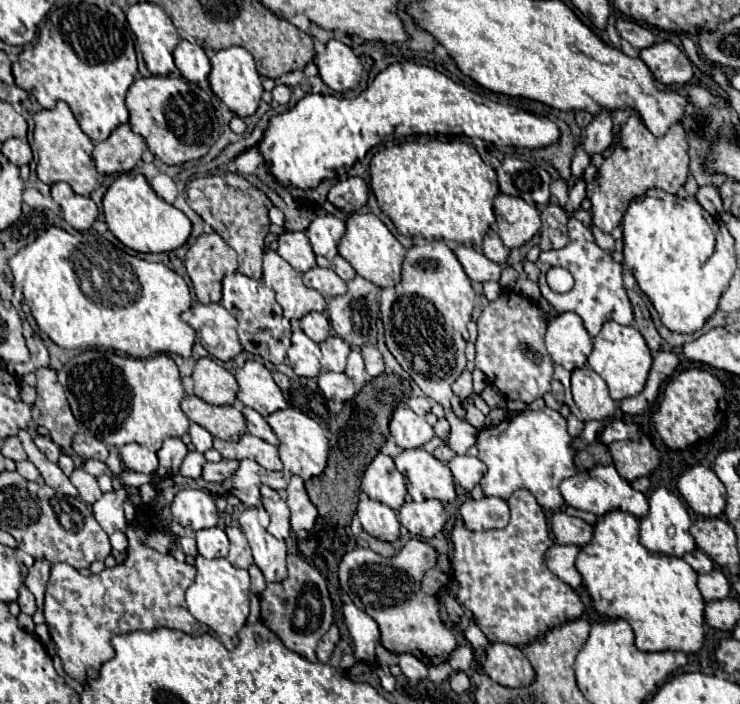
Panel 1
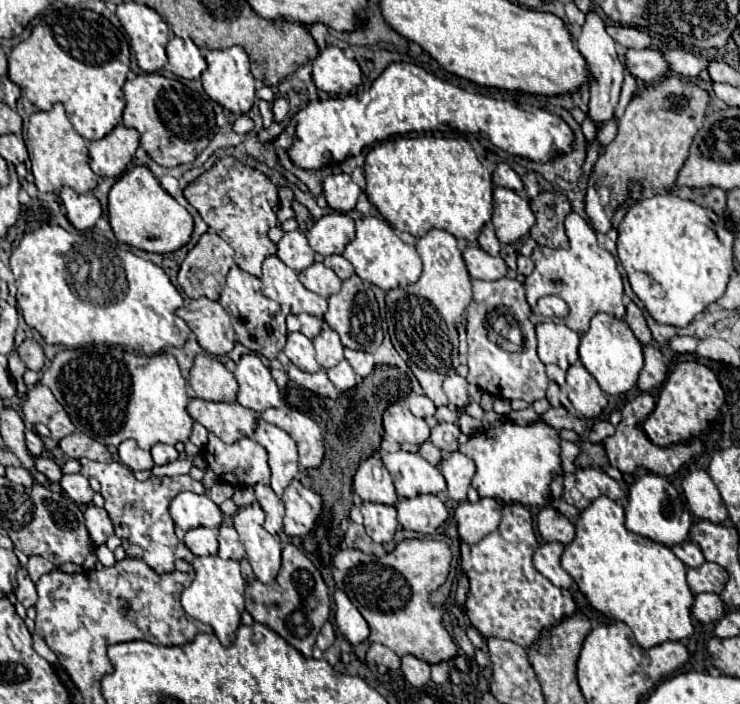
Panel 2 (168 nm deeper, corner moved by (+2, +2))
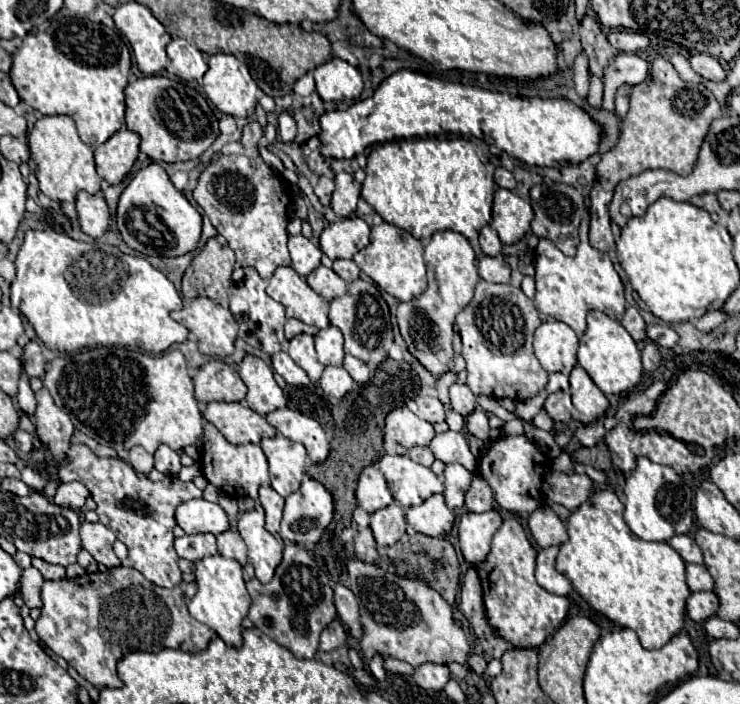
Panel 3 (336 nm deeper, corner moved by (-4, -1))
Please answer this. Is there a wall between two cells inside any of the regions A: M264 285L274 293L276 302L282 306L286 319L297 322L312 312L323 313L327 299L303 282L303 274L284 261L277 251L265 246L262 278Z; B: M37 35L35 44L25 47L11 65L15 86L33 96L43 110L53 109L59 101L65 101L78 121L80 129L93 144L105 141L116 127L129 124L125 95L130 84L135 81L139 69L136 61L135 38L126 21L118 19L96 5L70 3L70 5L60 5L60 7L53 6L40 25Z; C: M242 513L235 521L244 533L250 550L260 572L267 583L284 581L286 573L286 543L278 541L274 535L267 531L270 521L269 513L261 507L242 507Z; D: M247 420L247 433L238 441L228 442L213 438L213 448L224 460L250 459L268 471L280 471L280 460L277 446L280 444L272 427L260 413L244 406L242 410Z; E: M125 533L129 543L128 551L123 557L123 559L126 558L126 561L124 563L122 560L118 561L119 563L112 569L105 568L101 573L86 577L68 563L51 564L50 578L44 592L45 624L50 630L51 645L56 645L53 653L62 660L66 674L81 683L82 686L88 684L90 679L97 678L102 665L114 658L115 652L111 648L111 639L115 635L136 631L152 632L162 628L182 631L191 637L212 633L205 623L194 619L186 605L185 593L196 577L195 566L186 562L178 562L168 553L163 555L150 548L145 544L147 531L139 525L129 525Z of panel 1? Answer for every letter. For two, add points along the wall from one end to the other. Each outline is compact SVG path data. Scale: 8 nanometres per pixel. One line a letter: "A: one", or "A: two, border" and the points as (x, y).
A: one
B: one
C: one
D: two, border (247, 433), (258, 436), (276, 446)
E: one

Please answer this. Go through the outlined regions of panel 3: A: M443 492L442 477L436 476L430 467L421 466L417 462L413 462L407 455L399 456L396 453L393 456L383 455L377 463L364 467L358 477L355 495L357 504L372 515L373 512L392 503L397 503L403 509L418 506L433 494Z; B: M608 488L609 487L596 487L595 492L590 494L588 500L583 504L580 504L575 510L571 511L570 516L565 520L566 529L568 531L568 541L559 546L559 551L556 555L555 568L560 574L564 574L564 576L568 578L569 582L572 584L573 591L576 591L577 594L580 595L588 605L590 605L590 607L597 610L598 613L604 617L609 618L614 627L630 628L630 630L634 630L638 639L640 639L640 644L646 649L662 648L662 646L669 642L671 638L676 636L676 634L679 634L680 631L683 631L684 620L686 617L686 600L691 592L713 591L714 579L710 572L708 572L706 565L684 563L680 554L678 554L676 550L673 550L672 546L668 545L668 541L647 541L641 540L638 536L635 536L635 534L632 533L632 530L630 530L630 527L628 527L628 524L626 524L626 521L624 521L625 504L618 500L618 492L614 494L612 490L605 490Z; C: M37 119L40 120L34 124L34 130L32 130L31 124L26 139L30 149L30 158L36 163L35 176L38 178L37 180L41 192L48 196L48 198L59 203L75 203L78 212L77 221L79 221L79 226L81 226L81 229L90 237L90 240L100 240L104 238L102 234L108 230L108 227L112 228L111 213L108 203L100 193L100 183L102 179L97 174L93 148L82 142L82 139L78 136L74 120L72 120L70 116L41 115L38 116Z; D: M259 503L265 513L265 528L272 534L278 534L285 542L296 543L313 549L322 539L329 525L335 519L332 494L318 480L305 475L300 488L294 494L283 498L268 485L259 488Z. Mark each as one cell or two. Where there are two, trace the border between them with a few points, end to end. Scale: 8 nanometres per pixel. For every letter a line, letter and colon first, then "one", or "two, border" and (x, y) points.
A: two, border (377, 463), (386, 483), (395, 502)
B: two, border (686, 563), (685, 583), (691, 591)
C: two, border (99, 192), (89, 193), (81, 190), (76, 195), (75, 202)
D: two, border (285, 499), (281, 516), (277, 533)

